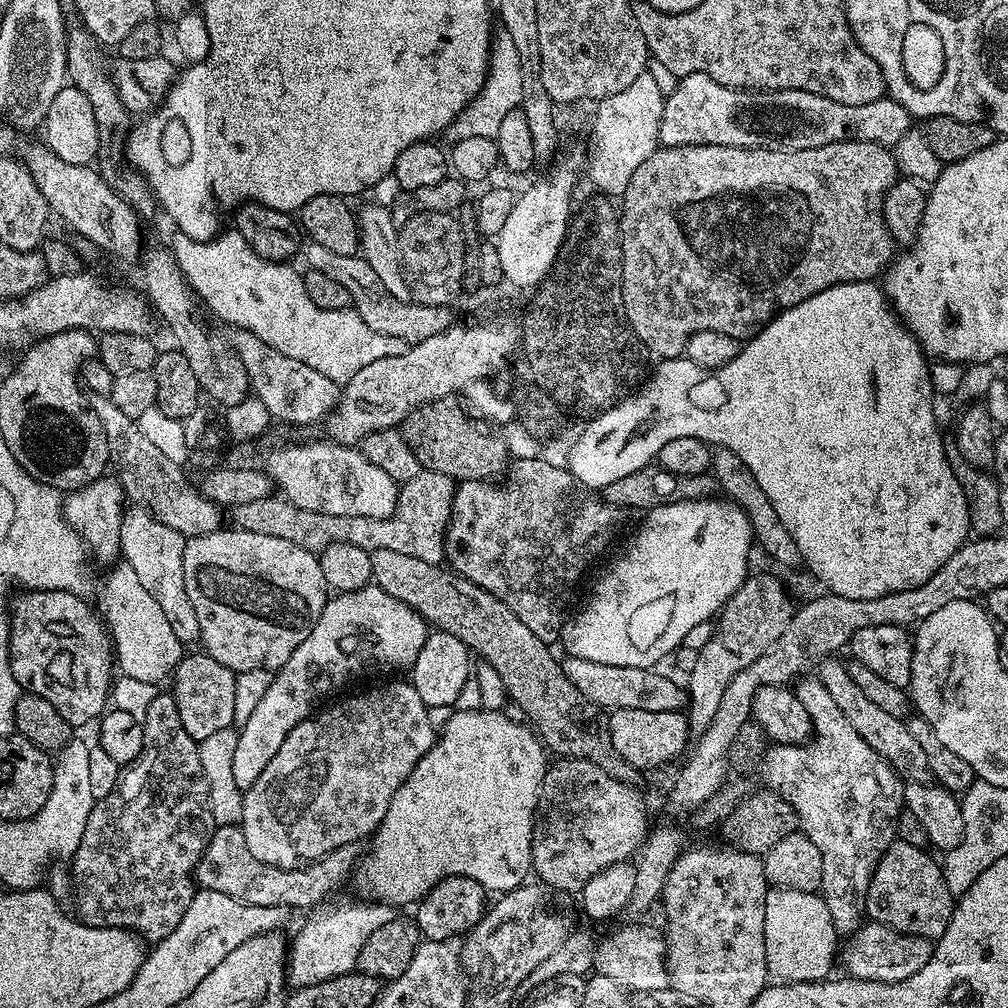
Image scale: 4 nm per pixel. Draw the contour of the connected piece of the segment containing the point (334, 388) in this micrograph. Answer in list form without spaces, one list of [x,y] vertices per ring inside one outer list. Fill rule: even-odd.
[[[236,330],[231,334],[233,336],[230,336],[230,347],[244,363],[251,395],[257,396],[262,406],[270,410],[273,421],[281,420],[284,424],[312,424],[315,420],[323,421],[336,407],[341,393],[337,381],[326,378],[326,374],[318,374],[318,370],[310,370],[310,366],[302,362],[294,362],[294,358],[286,358],[286,354],[278,354],[251,332]]]

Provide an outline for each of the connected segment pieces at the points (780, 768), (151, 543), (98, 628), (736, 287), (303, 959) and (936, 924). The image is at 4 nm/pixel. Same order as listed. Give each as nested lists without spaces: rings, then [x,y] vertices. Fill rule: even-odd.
[[[804,678],[795,685],[796,696],[806,708],[806,714],[812,719],[814,738],[802,744],[772,744],[764,753],[762,767],[764,766],[764,780],[771,791],[777,792],[795,811],[799,827],[805,836],[814,842],[822,856],[822,882],[820,892],[824,897],[828,908],[848,908],[848,884],[844,884],[844,876],[832,876],[852,852],[856,852],[856,844],[860,844],[860,836],[868,832],[868,816],[872,816],[872,808],[876,808],[876,780],[888,780],[888,771],[891,766],[878,755],[873,748],[869,747],[861,736],[856,733],[846,722],[846,718],[834,706],[834,700],[830,694],[826,694],[826,688],[818,678]]]
[[[132,506],[124,513],[124,517],[120,519],[120,551],[122,553],[123,563],[130,566],[130,570],[134,570],[134,574],[138,574],[138,582],[142,582],[142,590],[148,591],[150,598],[154,598],[154,602],[158,602],[158,606],[162,606],[162,614],[166,614],[166,622],[170,622],[170,630],[174,630],[174,634],[180,639],[181,645],[188,646],[188,643],[199,641],[200,631],[198,630],[198,618],[194,618],[194,606],[190,606],[190,598],[186,598],[186,582],[182,574],[182,554],[184,553],[185,537],[178,535],[174,530],[170,530],[170,526],[162,526],[162,522],[158,522],[158,518],[154,518],[152,513],[143,506]]]
[[[28,590],[23,593],[24,597],[20,601],[13,603],[10,608],[10,627],[8,630],[8,661],[12,667],[12,673],[17,682],[20,683],[21,689],[25,692],[33,692],[38,694],[38,698],[46,698],[46,702],[50,702],[50,706],[54,706],[54,710],[58,710],[58,714],[62,714],[62,718],[66,718],[66,722],[71,724],[73,729],[80,730],[83,724],[88,724],[97,719],[105,711],[108,696],[108,660],[110,664],[110,656],[104,651],[109,651],[110,636],[106,631],[105,625],[102,623],[101,617],[97,615],[92,608],[83,599],[83,595],[75,592],[63,592],[62,590]]]
[[[861,140],[830,142],[830,146],[793,148],[791,150],[735,148],[734,146],[710,146],[709,144],[703,144],[702,146],[678,146],[677,148],[657,147],[656,151],[650,154],[650,158],[646,158],[646,162],[642,162],[642,166],[638,166],[638,170],[634,170],[634,178],[630,178],[630,186],[626,186],[626,190],[622,197],[622,203],[624,203],[624,205],[621,206],[620,204],[618,208],[620,228],[620,269],[622,270],[620,285],[622,286],[624,316],[628,320],[628,324],[634,330],[636,337],[640,339],[641,345],[643,345],[647,351],[649,348],[649,350],[656,355],[656,358],[676,358],[683,353],[684,348],[688,345],[688,339],[702,330],[714,330],[718,334],[726,334],[730,338],[734,338],[737,342],[740,342],[759,332],[777,312],[783,312],[786,308],[793,308],[798,302],[802,302],[806,298],[813,296],[834,284],[845,284],[850,280],[875,281],[894,259],[894,251],[892,252],[892,248],[894,249],[894,241],[891,232],[884,221],[884,196],[887,194],[888,188],[891,187],[897,179],[898,169],[896,167],[895,155],[893,155],[893,153],[883,144],[862,142]]]
[[[355,899],[317,907],[309,915],[313,916],[301,926],[300,933],[290,940],[290,951],[286,956],[286,980],[293,989],[314,986],[353,971],[358,950],[362,950],[366,938],[370,938],[378,926],[386,926],[386,922],[397,919],[398,912],[393,905]]]
[[[901,838],[896,842],[889,843],[879,853],[871,869],[862,892],[863,911],[869,921],[907,936],[921,936],[935,942],[952,917],[954,893],[946,886],[941,865],[937,861],[935,864],[923,847],[910,845]]]

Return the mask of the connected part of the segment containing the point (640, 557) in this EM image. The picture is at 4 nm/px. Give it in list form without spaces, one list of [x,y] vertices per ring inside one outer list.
[[[709,498],[706,500],[676,500],[672,504],[663,504],[657,508],[647,509],[643,513],[644,521],[640,529],[632,536],[628,549],[601,574],[588,596],[588,601],[580,608],[576,617],[569,619],[564,625],[562,633],[562,645],[564,652],[570,656],[586,658],[590,662],[602,662],[605,666],[634,666],[635,668],[651,669],[659,660],[664,660],[677,647],[683,645],[686,634],[694,630],[694,626],[709,623],[724,607],[724,603],[738,591],[750,575],[748,569],[748,555],[754,552],[754,541],[752,539],[752,527],[746,518],[746,514],[736,504],[724,498]]]

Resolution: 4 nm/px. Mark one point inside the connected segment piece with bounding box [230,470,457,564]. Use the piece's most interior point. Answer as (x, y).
(423, 509)

